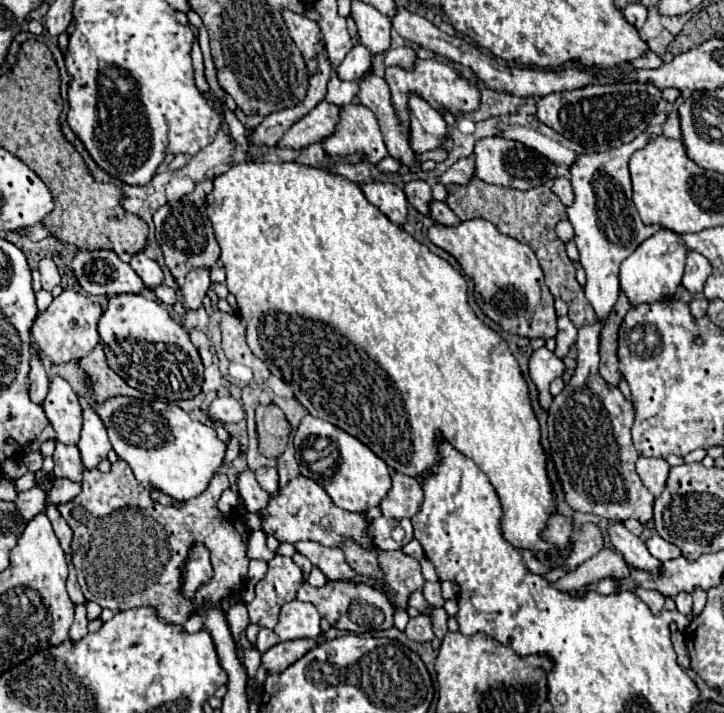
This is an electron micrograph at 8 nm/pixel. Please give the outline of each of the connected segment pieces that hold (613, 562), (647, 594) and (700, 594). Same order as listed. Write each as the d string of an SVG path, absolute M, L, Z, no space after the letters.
M602 549L598 555L584 561L572 573L558 579L554 583L554 587L558 587L560 591L576 591L576 589L580 589L580 587L584 587L588 583L594 583L594 581L598 581L602 577L608 577L608 575L626 577L628 567L626 567L624 557L620 553L610 551L610 549Z
M636 589L636 595L654 611L654 615L660 615L664 609L664 597L658 591L646 591L646 589Z
M694 589L692 597L694 597L694 607L692 607L692 613L688 615L688 619L694 619L696 615L700 615L704 605L706 605L706 593L702 589Z

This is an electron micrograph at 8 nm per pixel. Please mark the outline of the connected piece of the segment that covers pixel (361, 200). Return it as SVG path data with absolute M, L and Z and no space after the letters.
M242 161L238 165L232 165L218 179L214 179L214 191L206 197L206 203L208 203L208 217L214 225L222 249L220 261L226 269L226 285L230 293L236 295L240 317L246 319L248 347L252 349L254 355L260 353L260 357L268 365L274 363L280 369L284 383L294 391L296 399L306 407L306 411L318 419L326 419L328 423L334 423L336 427L356 437L366 447L370 447L370 451L374 451L390 469L402 475L410 475L414 479L422 479L428 471L432 471L432 467L442 463L442 455L438 451L438 437L442 437L456 451L472 459L476 467L490 479L502 503L502 523L500 523L502 537L508 543L512 543L516 549L532 551L532 555L550 569L564 567L570 555L570 543L562 551L558 551L550 541L542 537L542 533L548 527L550 515L554 515L558 509L556 509L556 493L548 477L546 453L540 443L542 439L540 423L532 409L528 383L524 381L520 365L512 355L508 343L494 329L484 325L470 307L466 297L468 293L466 279L448 261L430 253L428 247L418 243L402 227L394 225L378 207L366 201L358 185L326 169L308 167L302 163L258 165L254 161Z

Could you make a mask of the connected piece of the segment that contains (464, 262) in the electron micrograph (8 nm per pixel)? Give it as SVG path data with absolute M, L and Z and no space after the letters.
M484 219L462 221L458 227L434 225L428 229L428 239L460 263L462 271L474 281L474 291L484 299L482 311L504 331L528 339L556 337L554 297L548 291L538 259L528 245L502 235Z

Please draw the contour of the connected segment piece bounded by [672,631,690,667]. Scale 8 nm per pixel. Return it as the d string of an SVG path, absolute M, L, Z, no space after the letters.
M678 631L672 635L672 645L674 645L674 651L678 655L678 663L684 667L690 665L690 657L688 657L688 649L686 649L686 643L684 643L684 635Z

